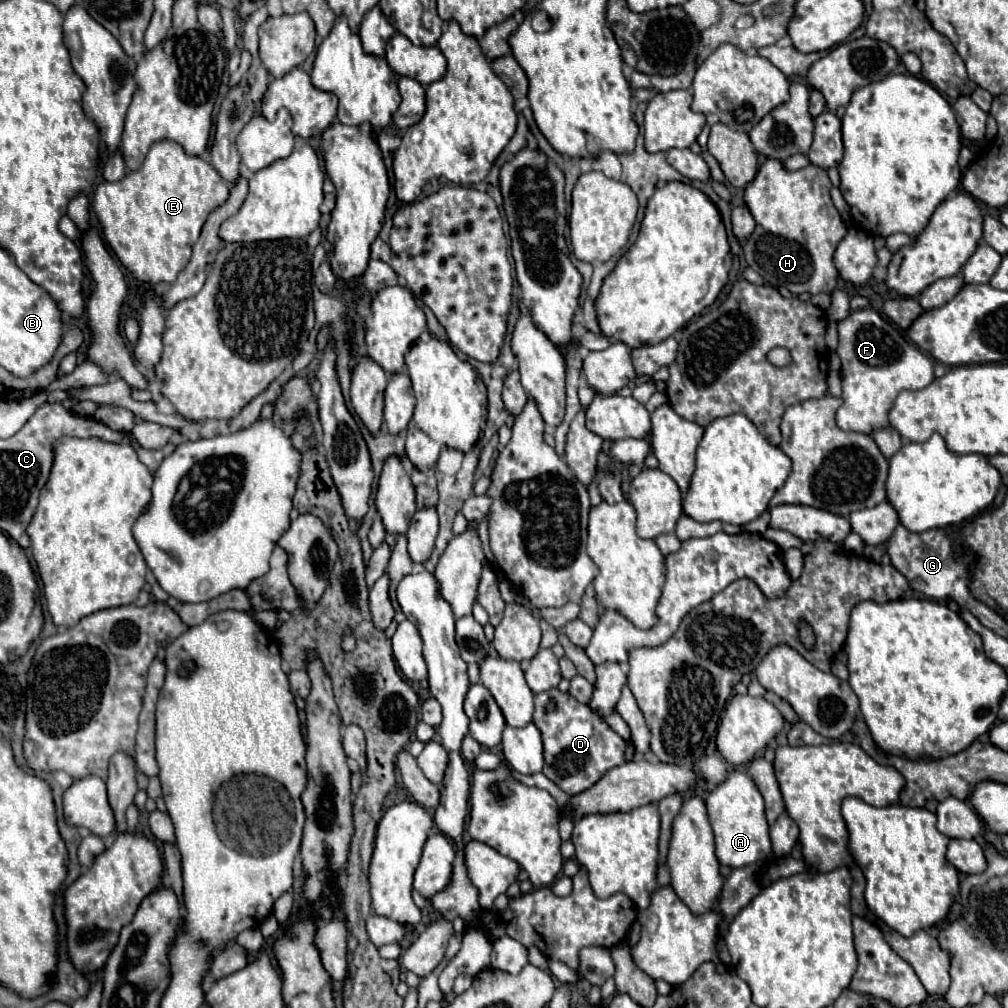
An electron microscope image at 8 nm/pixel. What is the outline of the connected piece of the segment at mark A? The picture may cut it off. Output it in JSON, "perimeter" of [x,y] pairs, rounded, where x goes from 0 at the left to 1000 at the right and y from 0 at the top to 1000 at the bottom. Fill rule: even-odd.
{"perimeter":[[[727,765],[713,781],[705,785],[699,795],[701,811],[709,826],[709,846],[715,858],[721,860],[741,860],[765,850],[765,834],[763,834],[763,818],[759,813],[757,791],[751,785],[745,771],[739,767]]]}

